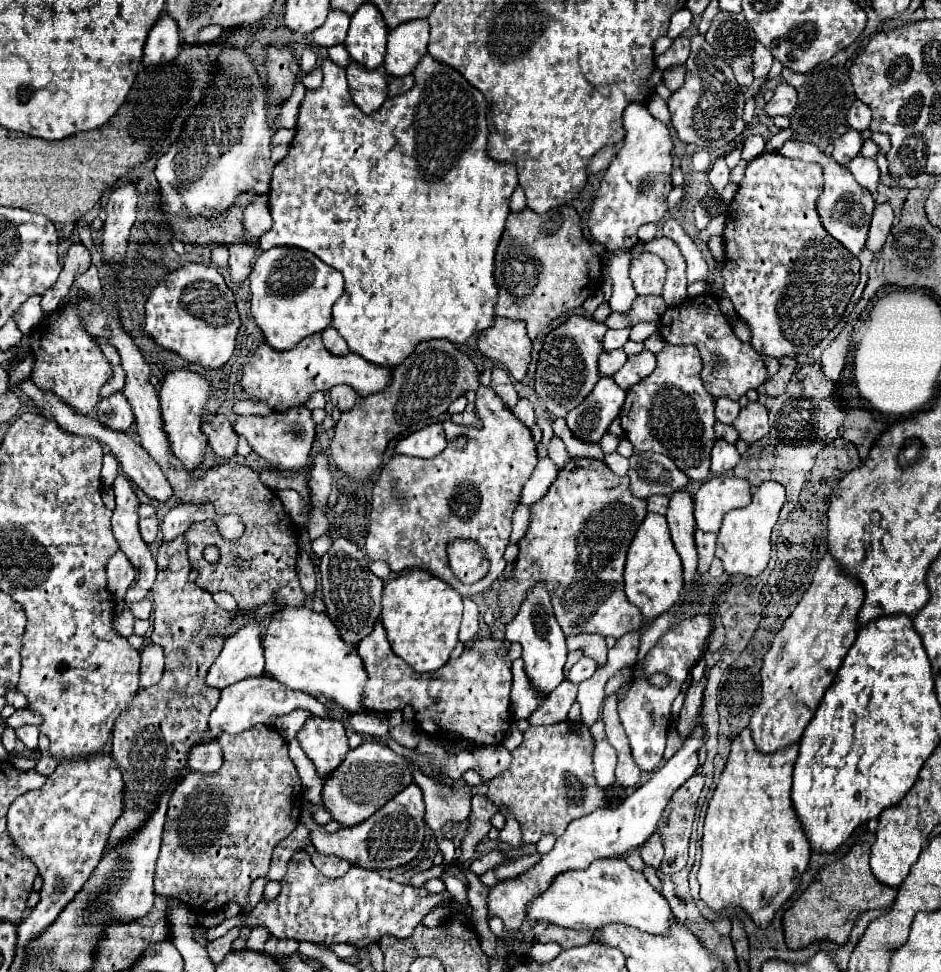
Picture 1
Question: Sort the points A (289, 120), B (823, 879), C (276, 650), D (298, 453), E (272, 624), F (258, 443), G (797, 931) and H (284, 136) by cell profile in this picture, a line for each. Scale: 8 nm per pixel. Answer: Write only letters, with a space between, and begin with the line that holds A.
A
B G
C E
D F
H

